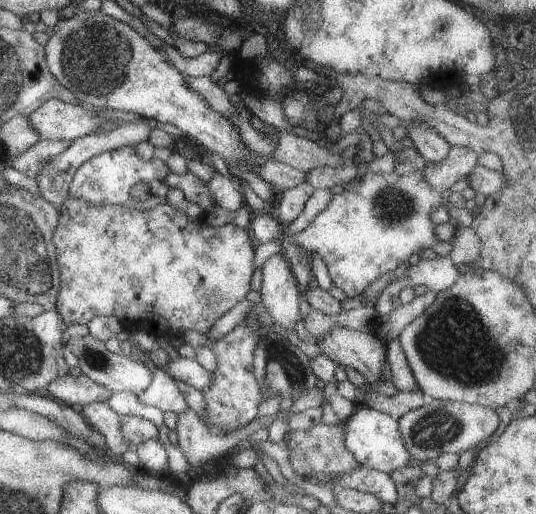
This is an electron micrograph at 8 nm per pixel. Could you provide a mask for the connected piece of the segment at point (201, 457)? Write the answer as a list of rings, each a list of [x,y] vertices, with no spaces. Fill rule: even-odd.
[[[185,408],[177,414],[175,431],[177,434],[177,448],[186,460],[199,474],[201,465],[211,459],[221,459],[227,451],[235,448],[241,439],[247,439],[258,429],[267,429],[269,425],[282,415],[278,410],[267,417],[256,416],[241,429],[229,432],[223,436],[214,436],[208,432],[201,418],[190,408]]]

